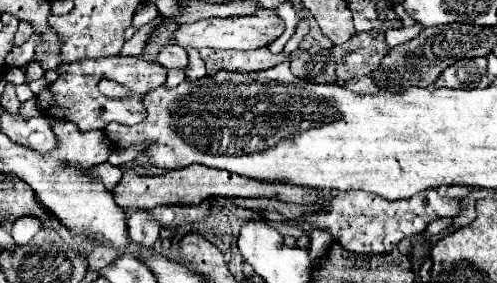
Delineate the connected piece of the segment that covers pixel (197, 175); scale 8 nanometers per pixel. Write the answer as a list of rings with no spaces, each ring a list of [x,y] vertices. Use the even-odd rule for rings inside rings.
[[[190,164],[180,170],[170,170],[162,176],[144,176],[138,174],[132,168],[124,168],[124,178],[112,192],[116,198],[116,204],[130,212],[130,208],[146,208],[152,210],[162,204],[180,204],[180,206],[190,206],[190,204],[200,204],[206,198],[212,196],[228,196],[228,198],[254,198],[254,196],[266,196],[266,198],[278,198],[286,202],[296,202],[296,204],[326,204],[332,194],[338,194],[336,190],[310,190],[304,186],[294,186],[294,184],[282,184],[282,182],[262,182],[262,180],[252,180],[246,176],[238,176],[226,170],[216,170],[208,168],[204,164]]]

